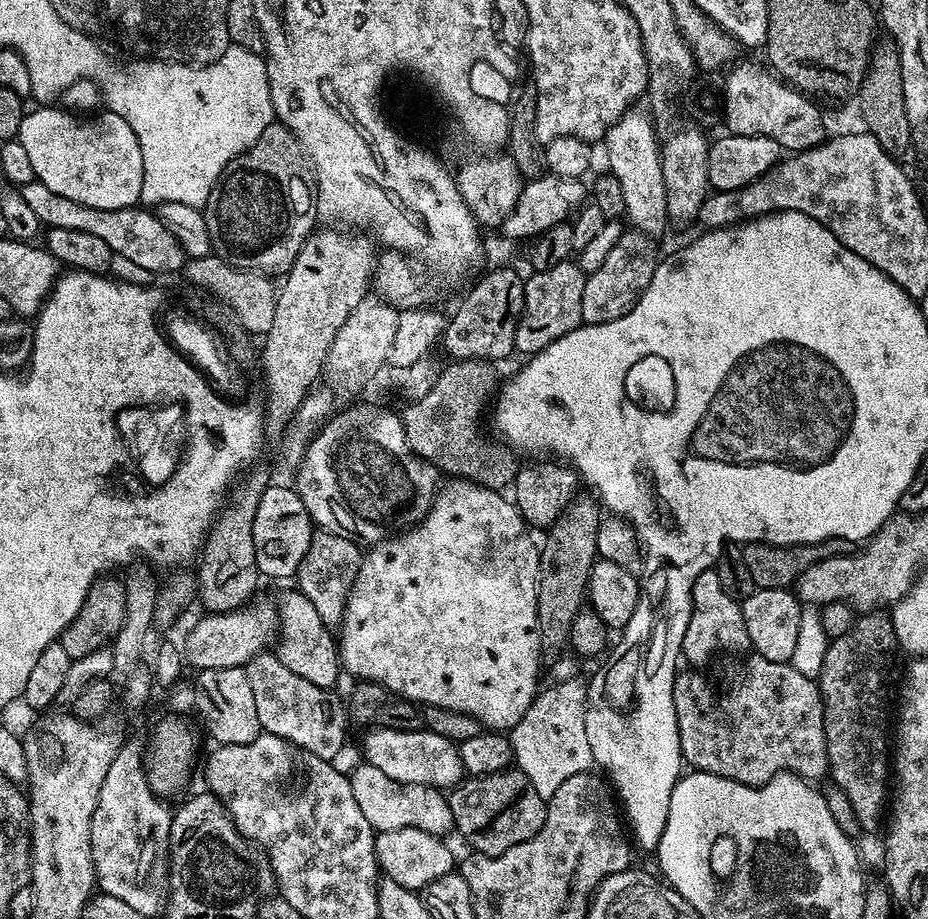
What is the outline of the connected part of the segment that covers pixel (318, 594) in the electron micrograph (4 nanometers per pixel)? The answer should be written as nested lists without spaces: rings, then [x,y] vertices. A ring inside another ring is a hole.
[[[317,531],[312,537],[310,546],[306,550],[306,558],[302,558],[300,568],[296,571],[294,580],[298,582],[298,591],[306,594],[314,610],[318,610],[318,618],[329,626],[339,625],[344,616],[344,607],[348,601],[348,591],[356,576],[360,573],[362,552],[355,539],[344,534]]]

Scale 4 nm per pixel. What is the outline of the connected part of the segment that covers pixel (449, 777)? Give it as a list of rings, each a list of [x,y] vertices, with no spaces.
[[[369,727],[365,731],[369,732],[364,736],[363,759],[370,766],[382,770],[386,778],[394,778],[394,782],[403,784],[421,784],[427,788],[448,790],[459,784],[465,775],[453,741],[427,730],[403,732],[400,728],[376,727]]]

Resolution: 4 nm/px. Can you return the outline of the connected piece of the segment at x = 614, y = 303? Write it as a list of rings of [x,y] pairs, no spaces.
[[[628,230],[625,236],[617,235],[614,247],[608,251],[598,270],[587,273],[580,298],[580,319],[583,323],[607,324],[635,304],[652,277],[652,244],[649,237],[635,230]]]

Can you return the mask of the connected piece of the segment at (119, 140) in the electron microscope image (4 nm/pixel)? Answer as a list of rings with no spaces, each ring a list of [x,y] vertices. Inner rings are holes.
[[[60,106],[36,107],[40,108],[34,109],[33,112],[32,109],[25,111],[18,139],[22,150],[26,150],[32,175],[37,181],[45,184],[54,194],[61,195],[62,198],[72,199],[84,207],[98,210],[118,210],[133,206],[139,201],[142,190],[142,150],[126,118],[107,110],[101,111],[101,116],[92,114],[85,118]]]

